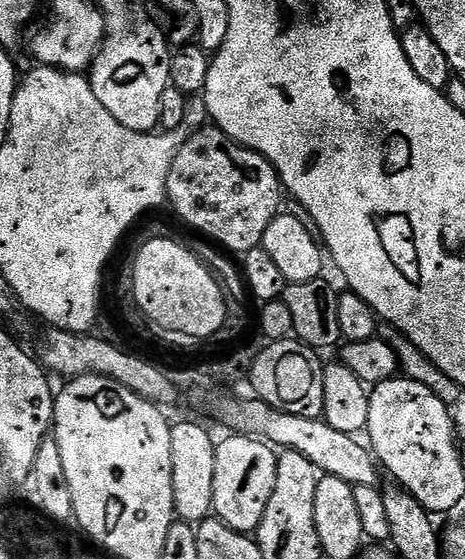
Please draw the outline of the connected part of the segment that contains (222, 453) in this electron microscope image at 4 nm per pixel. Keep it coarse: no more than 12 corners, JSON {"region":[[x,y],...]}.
{"region":[[226,435],[216,445],[214,513],[247,535],[264,519],[278,453]]}

